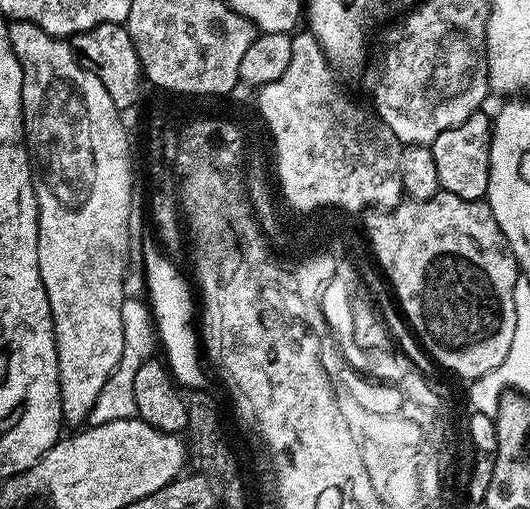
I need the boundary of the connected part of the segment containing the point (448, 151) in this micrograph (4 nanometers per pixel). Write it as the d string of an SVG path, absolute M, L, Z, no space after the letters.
M479 110L472 113L468 118L464 118L464 122L460 122L456 126L452 126L448 130L444 130L444 134L440 134L435 138L434 143L429 145L432 150L432 158L436 158L436 178L438 179L439 189L443 192L451 192L456 194L456 198L464 198L465 200L481 200L485 197L486 191L488 190L488 170L490 169L490 134L492 131L492 120L488 115L485 116L485 111Z

